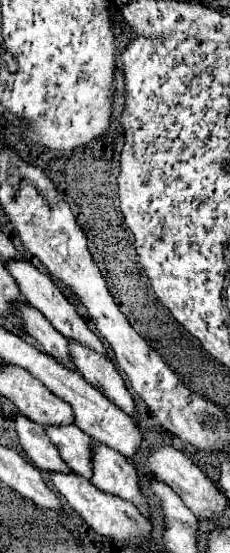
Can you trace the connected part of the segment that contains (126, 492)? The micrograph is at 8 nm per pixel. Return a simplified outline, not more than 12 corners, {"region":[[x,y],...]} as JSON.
{"region":[[93,440],[91,482],[149,516],[137,472],[113,448]]}

